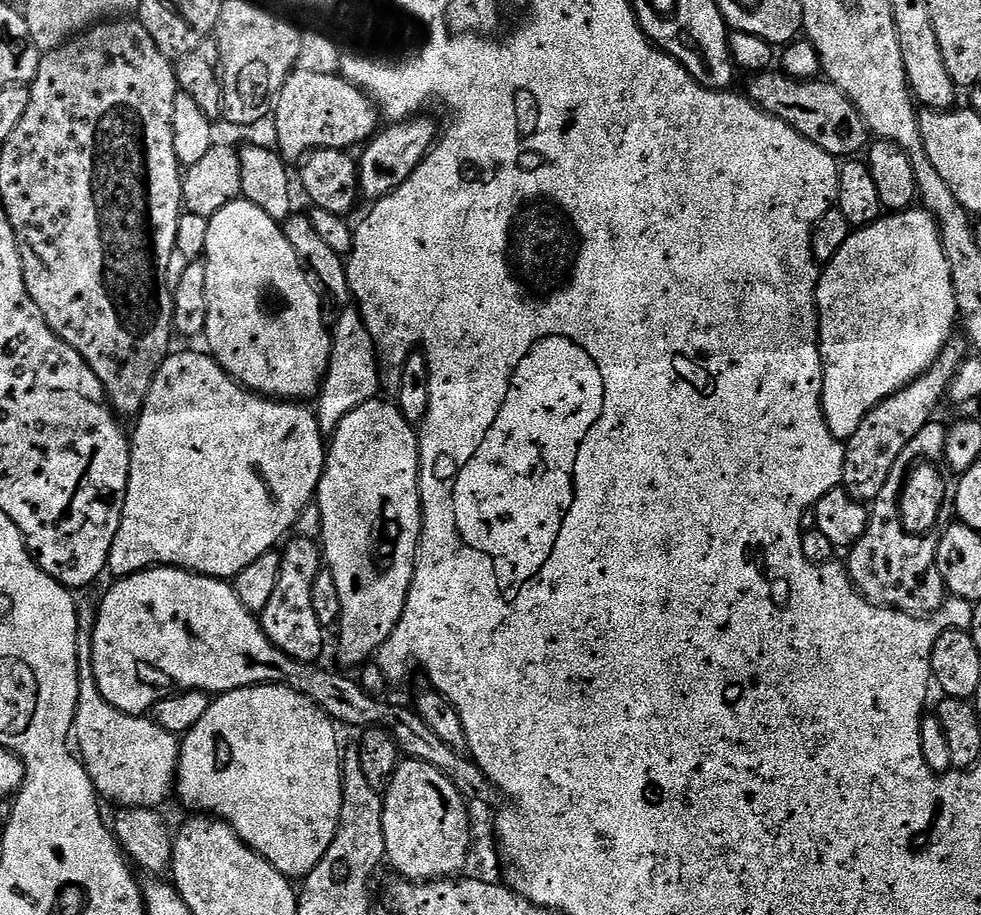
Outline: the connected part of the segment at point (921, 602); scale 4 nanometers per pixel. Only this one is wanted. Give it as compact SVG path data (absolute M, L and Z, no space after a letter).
M933 422L910 438L910 446L898 454L898 462L894 462L894 470L890 470L886 486L882 486L882 494L878 494L878 498L870 505L866 534L862 534L862 538L858 538L858 542L847 553L848 578L856 591L871 604L881 604L883 608L895 608L897 612L925 618L944 607L946 589L936 565L938 539L932 534L916 536L907 532L900 520L900 496L913 465L941 459L945 435L945 425Z

